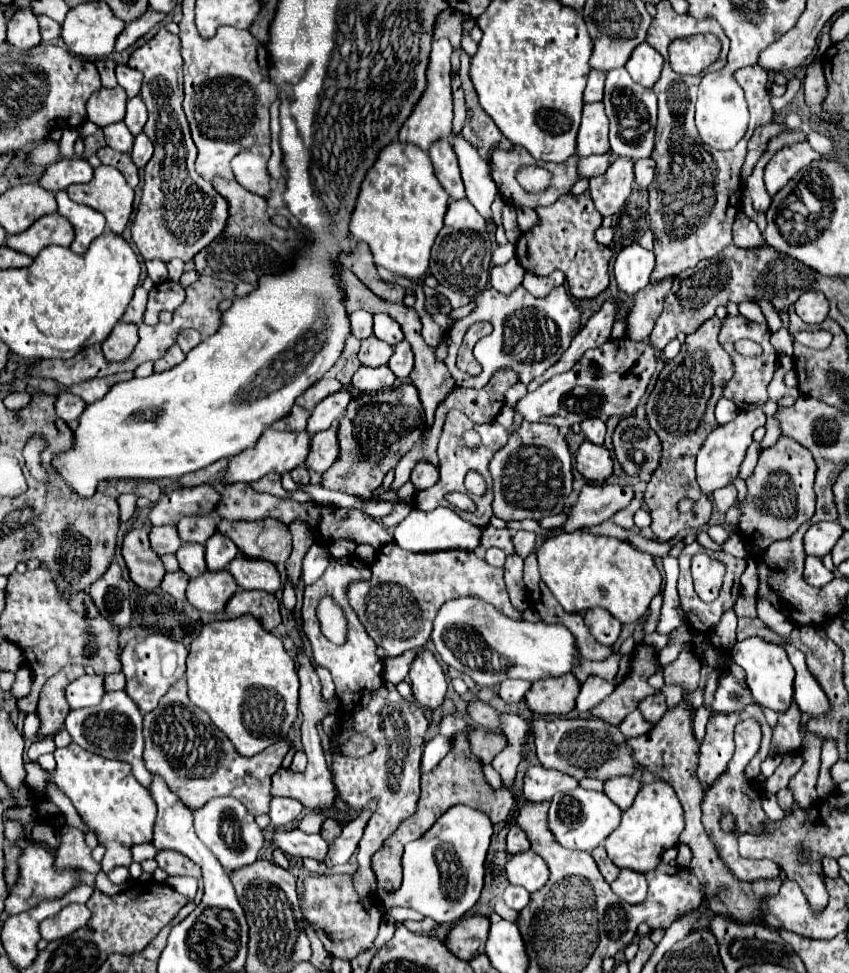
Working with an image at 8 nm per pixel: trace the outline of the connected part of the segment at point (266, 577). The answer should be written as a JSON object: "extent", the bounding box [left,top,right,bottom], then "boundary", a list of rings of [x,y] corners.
{"extent":[228,554,282,594],"boundary":[[[238,554],[238,558],[230,562],[228,570],[242,590],[264,590],[274,594],[282,586],[280,574],[272,562],[258,562]]]}

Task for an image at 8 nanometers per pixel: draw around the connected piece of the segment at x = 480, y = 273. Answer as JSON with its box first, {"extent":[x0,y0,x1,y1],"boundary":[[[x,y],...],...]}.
{"extent":[430,198,492,298],"boundary":[[[466,198],[458,202],[450,200],[444,228],[440,230],[436,238],[432,258],[430,258],[432,276],[442,286],[474,298],[490,284],[488,282],[490,280],[490,258],[492,258],[492,242],[488,236],[486,220],[482,220],[478,210],[474,210],[474,206],[470,206]]]}

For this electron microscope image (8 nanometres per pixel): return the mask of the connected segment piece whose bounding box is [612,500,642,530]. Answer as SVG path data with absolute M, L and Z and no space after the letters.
M638 500L636 504L632 504L632 502L630 502L630 506L626 506L624 510L616 512L616 514L612 516L612 522L614 522L614 524L618 524L618 526L622 526L622 528L626 528L626 530L634 528L634 520L632 520L632 516L634 516L634 514L632 514L632 506L638 506L638 508L640 508L642 504L640 504L640 500Z

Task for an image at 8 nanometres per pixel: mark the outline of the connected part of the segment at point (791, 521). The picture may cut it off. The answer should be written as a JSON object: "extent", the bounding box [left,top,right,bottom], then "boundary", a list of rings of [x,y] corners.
{"extent":[740,436,816,556],"boundary":[[[780,436],[778,442],[762,450],[754,476],[746,480],[748,496],[742,504],[740,532],[744,540],[750,544],[750,552],[754,556],[762,554],[772,542],[790,538],[794,530],[798,530],[806,520],[814,516],[816,494],[814,494],[814,476],[816,462],[812,454],[788,436]]]}

